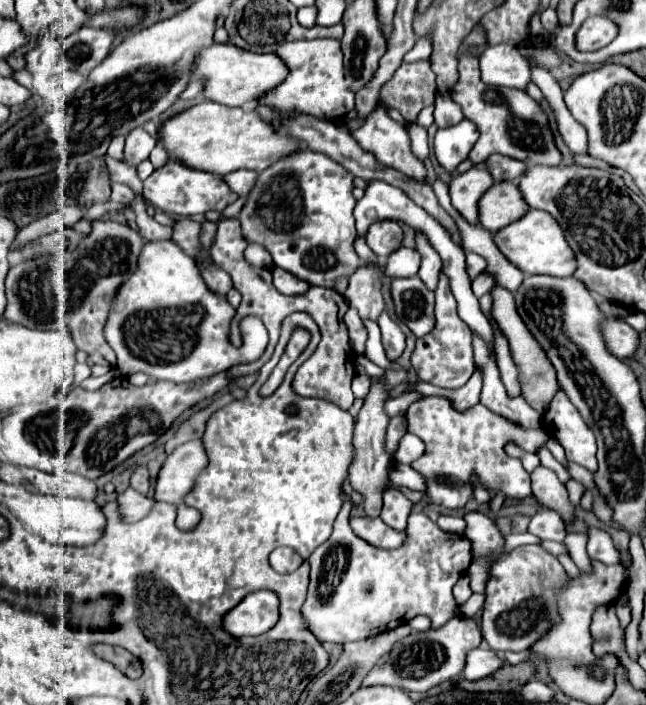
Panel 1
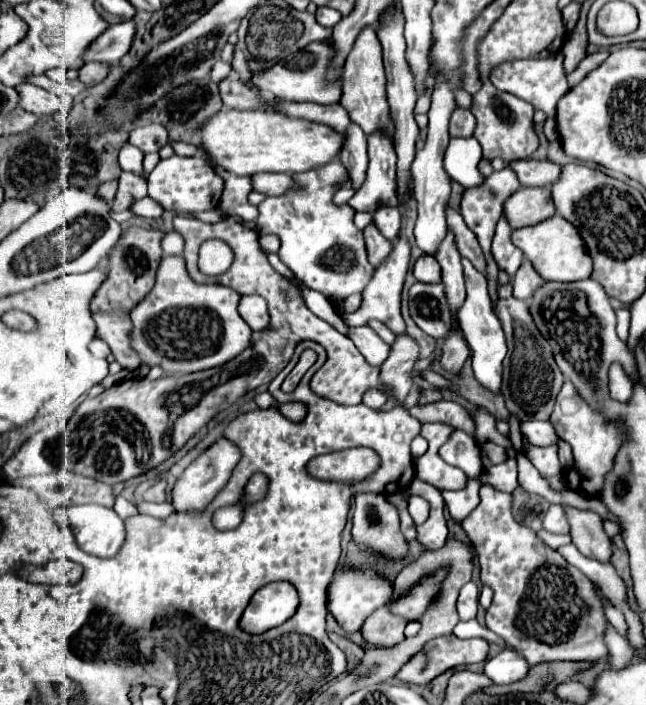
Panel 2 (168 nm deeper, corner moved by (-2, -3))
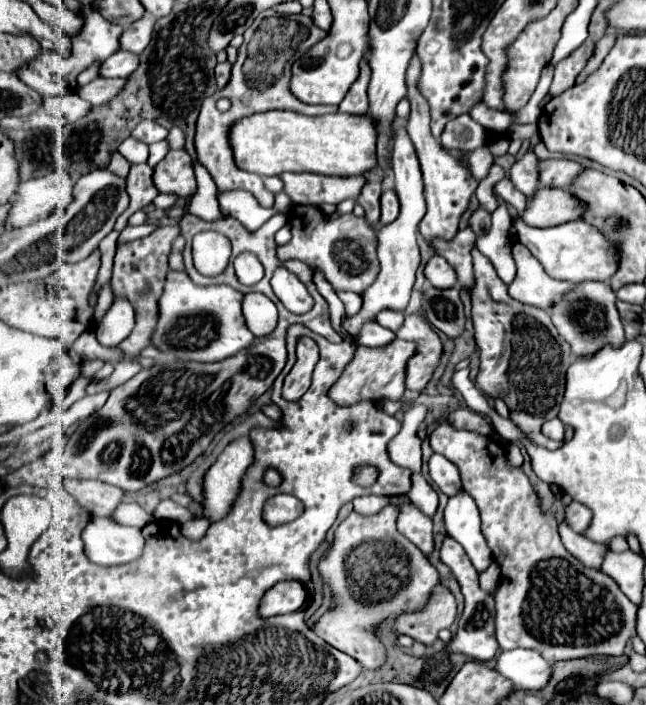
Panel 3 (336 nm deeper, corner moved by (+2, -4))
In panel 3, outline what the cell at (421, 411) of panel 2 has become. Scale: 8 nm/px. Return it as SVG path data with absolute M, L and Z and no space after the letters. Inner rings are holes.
M467 407L453 411L453 413L449 415L449 419L451 419L451 423L453 423L455 427L461 427L461 429L479 431L479 433L483 433L483 435L491 435L491 431L493 431L493 427L491 427L491 423L487 421L485 415L475 413L475 411L467 409Z

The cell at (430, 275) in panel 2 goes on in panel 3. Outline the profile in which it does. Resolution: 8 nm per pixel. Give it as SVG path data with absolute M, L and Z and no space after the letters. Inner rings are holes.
M433 255L433 259L427 263L425 277L437 289L451 289L457 285L455 269L445 261L445 257L439 257L439 255Z

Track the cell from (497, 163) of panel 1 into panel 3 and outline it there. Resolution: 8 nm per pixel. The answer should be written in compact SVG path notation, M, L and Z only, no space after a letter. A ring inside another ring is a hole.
M569 159L539 161L539 179L543 187L569 189L581 171L583 167L577 161L569 161Z

